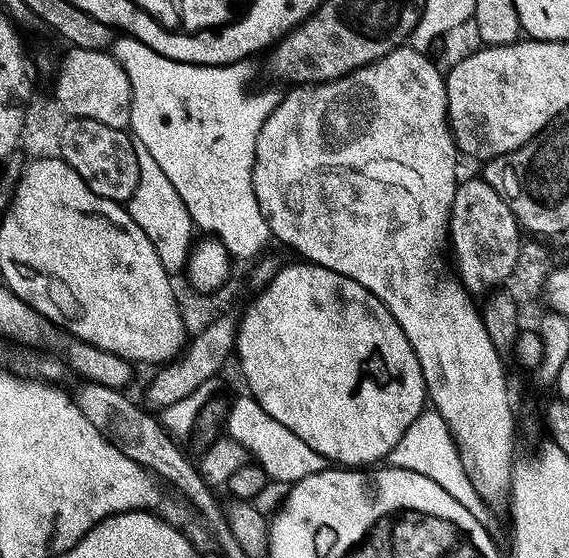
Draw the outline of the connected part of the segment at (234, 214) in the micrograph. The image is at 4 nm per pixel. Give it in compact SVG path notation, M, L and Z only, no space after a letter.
M127 35L117 36L110 46L110 52L116 58L116 62L124 68L130 79L130 87L132 88L131 132L134 134L135 140L144 145L150 151L150 155L154 155L158 167L162 167L162 171L170 179L170 183L174 183L174 189L178 191L178 195L182 195L182 201L186 203L186 207L192 216L193 226L199 232L201 229L201 234L211 235L217 241L223 243L226 251L233 259L240 259L240 257L259 258L265 252L264 244L270 241L270 234L264 212L258 207L258 198L254 195L252 172L254 171L254 159L256 158L258 131L262 131L262 123L266 123L266 119L272 114L274 107L278 107L281 94L279 92L275 93L272 89L251 89L248 84L252 81L252 69L251 64L248 63L234 65L191 65L190 63L182 63L174 59L166 59L166 55L158 55L158 51L146 47L146 43Z

